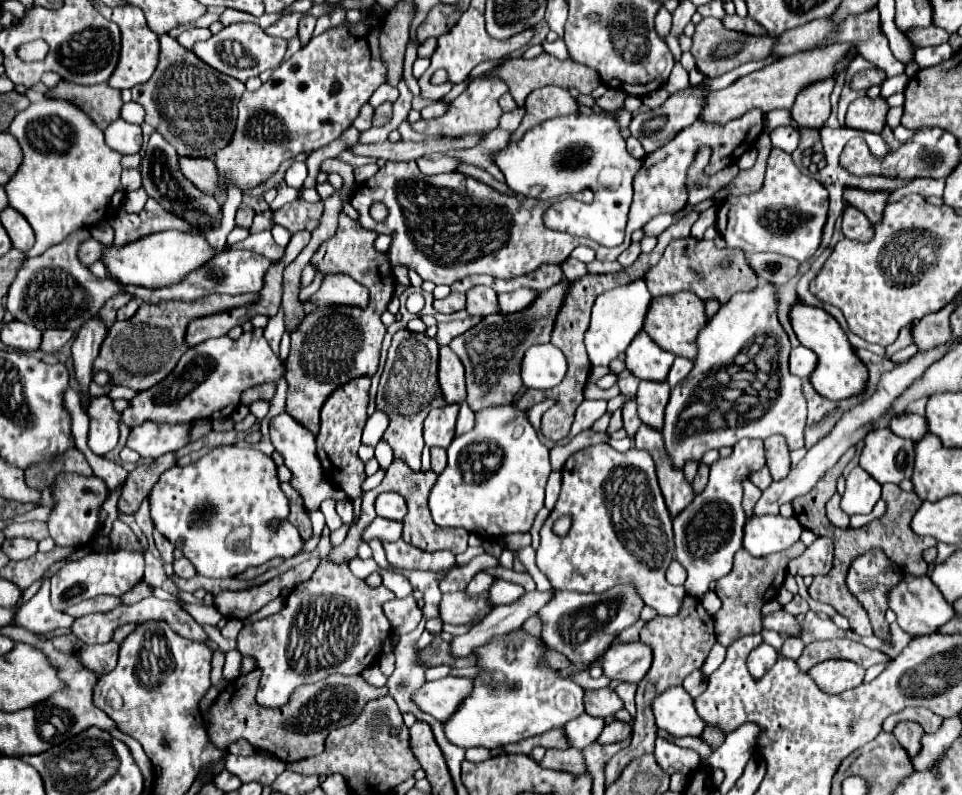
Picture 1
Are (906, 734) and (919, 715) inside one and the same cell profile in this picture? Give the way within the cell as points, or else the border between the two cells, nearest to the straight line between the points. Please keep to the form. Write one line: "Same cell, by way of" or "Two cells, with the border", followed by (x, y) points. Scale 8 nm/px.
Two cells, with the border (892, 732), (895, 729), (895, 726), (897, 726), (897, 724), (900, 724), (901, 722), (911, 721), (918, 722), (923, 727), (924, 733)

